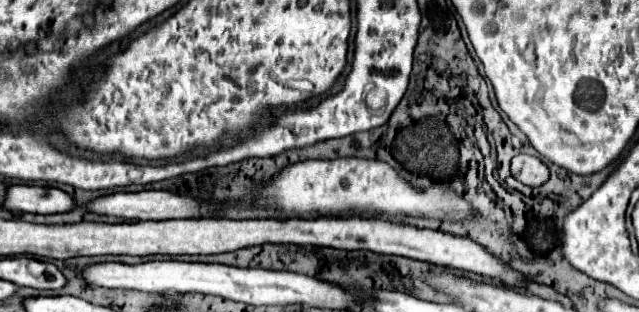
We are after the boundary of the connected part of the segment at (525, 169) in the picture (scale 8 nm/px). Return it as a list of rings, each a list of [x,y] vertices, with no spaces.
[[[516,155],[512,159],[512,175],[524,185],[538,187],[548,181],[548,167],[532,155]]]

